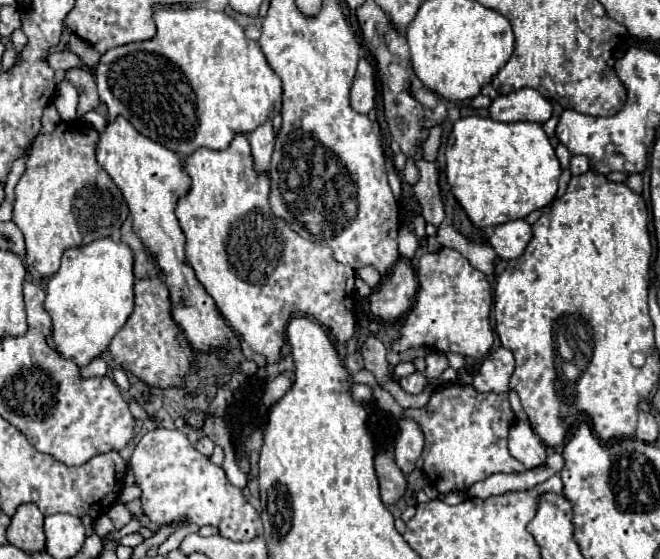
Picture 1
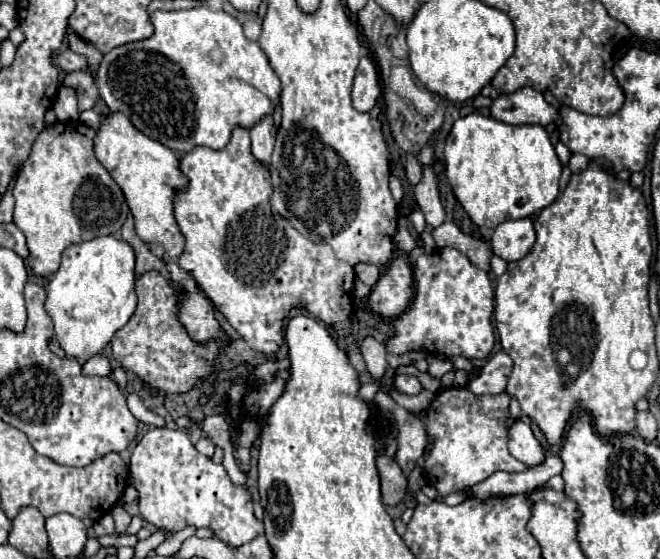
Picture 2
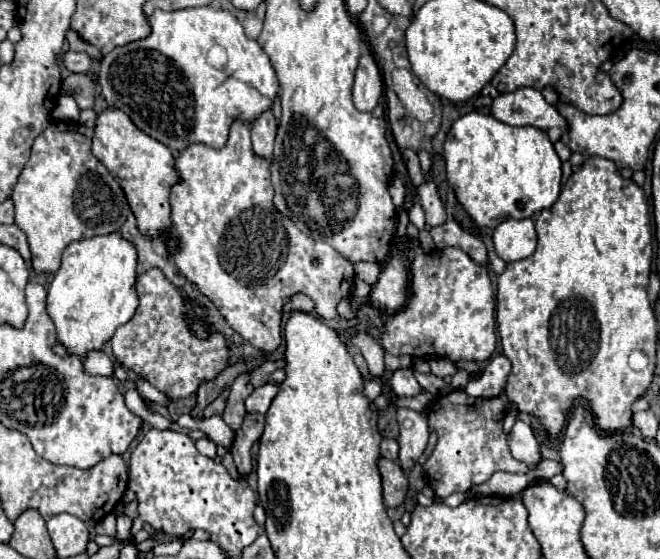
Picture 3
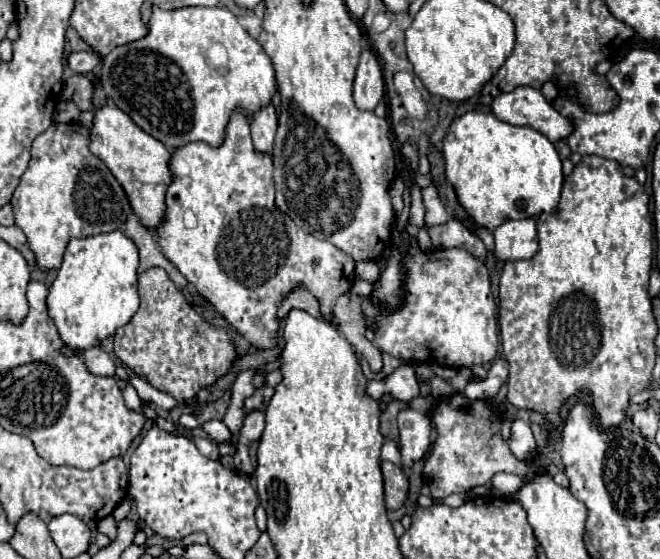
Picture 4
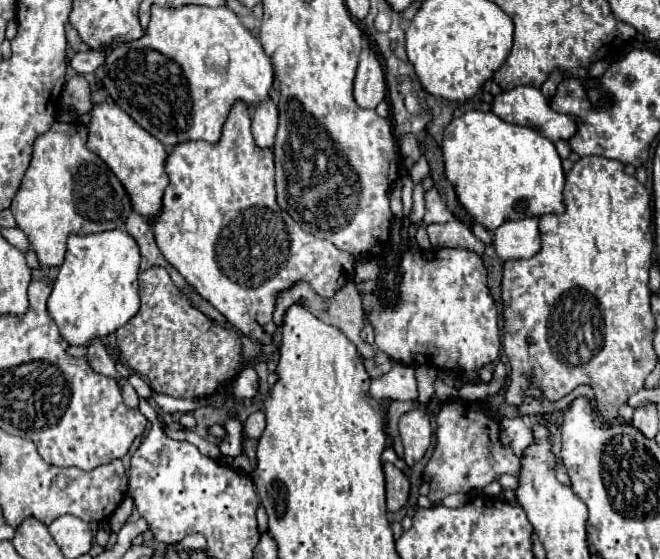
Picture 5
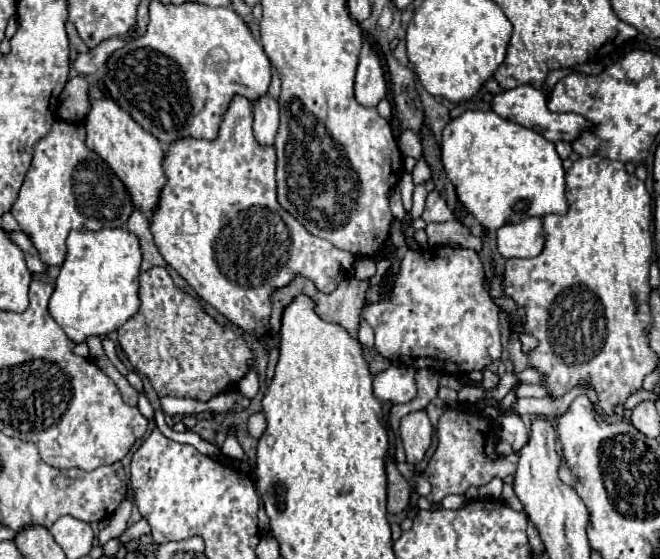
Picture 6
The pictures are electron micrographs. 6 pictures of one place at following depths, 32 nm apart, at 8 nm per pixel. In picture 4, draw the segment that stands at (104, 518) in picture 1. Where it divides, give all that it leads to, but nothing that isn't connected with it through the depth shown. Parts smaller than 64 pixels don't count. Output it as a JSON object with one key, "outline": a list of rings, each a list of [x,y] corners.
{"outline":[[[106,516],[106,518],[100,520],[97,524],[97,531],[110,536],[112,540],[117,536],[116,522],[114,516]]]}

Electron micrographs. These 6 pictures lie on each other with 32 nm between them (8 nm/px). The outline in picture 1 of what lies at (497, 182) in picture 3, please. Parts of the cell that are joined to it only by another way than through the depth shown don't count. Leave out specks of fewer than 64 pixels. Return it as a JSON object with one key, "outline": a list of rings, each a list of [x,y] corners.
{"outline":[[[468,116],[460,118],[446,142],[446,178],[452,188],[452,194],[456,196],[458,204],[468,214],[470,222],[478,228],[486,226],[498,226],[510,220],[526,218],[530,212],[546,206],[552,202],[558,190],[558,178],[560,178],[560,162],[554,154],[554,148],[536,122],[496,122],[492,118],[480,118],[480,116]]]}

